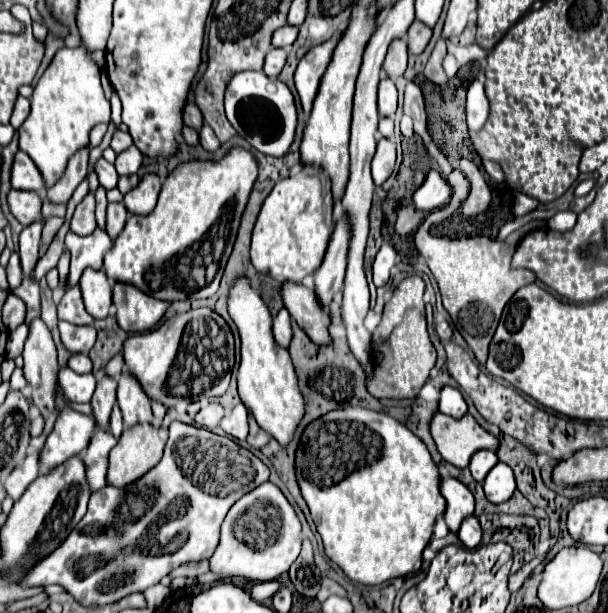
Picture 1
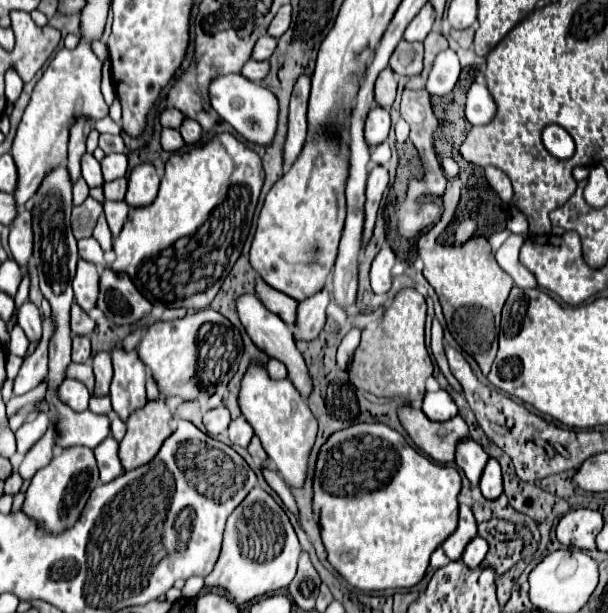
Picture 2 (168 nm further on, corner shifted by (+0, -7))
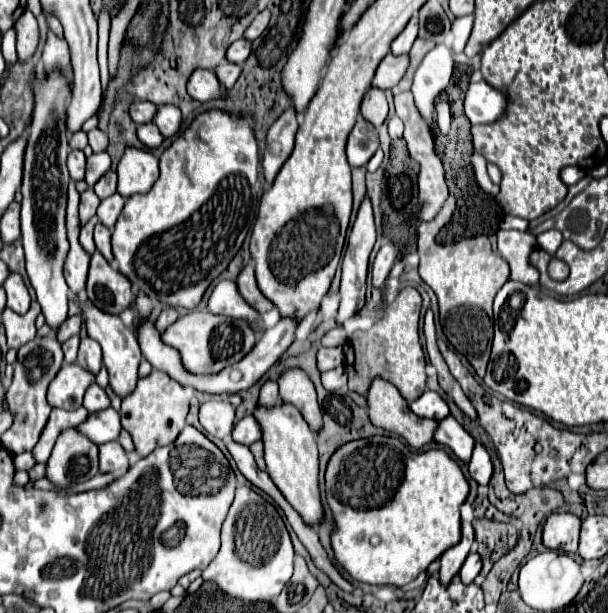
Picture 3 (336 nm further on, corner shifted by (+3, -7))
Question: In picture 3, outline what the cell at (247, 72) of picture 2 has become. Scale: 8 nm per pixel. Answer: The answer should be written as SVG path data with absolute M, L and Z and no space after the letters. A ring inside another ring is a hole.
M223 63L221 67L215 69L215 73L217 73L217 77L221 77L221 81L227 85L227 89L231 89L241 75L241 67L233 65L233 63Z

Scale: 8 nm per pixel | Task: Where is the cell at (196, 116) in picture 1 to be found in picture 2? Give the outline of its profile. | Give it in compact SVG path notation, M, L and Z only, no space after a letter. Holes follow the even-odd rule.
M168 107L168 109L164 109L164 111L160 113L160 125L162 125L162 127L178 129L180 123L182 123L182 119L184 119L184 115L182 115L178 109L172 109L172 107Z

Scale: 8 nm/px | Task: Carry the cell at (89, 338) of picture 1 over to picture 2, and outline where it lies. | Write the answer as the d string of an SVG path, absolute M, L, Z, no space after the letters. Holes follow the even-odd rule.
M76 335L72 339L72 363L86 363L90 359L90 339Z

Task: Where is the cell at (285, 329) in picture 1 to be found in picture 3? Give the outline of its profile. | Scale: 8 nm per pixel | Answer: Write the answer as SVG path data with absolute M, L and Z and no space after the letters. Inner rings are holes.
M269 379L269 381L265 381L263 383L263 387L261 387L261 395L259 395L259 403L261 405L273 405L273 403L277 403L277 399L279 399L279 389L277 389L277 381L275 379Z

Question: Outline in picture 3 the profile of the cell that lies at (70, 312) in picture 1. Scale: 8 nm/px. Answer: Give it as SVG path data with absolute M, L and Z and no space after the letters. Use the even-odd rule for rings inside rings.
M73 315L73 317L69 317L65 321L65 327L61 327L61 331L57 333L57 339L63 343L65 339L69 339L73 335L79 335L81 327L83 327L83 317L81 315Z

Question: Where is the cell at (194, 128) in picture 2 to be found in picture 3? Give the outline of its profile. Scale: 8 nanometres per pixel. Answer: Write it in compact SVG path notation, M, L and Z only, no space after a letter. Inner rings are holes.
M161 105L159 107L155 123L157 123L157 127L163 131L163 135L167 139L179 135L181 121L183 121L183 117L181 117L181 111L177 107L169 107L169 105Z

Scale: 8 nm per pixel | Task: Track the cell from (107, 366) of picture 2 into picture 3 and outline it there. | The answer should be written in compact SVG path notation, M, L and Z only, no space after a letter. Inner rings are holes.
M89 337L81 339L77 363L79 363L83 369L91 371L91 373L97 377L99 371L101 371L101 367L103 367L103 353L101 353L99 343L95 343L95 341L89 339Z

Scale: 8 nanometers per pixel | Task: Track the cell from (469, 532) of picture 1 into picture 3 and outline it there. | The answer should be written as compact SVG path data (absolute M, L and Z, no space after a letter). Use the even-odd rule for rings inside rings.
M473 551L473 553L465 559L465 563L463 563L461 571L459 571L461 581L463 581L463 583L473 583L475 577L479 575L479 571L481 571L481 557L479 557L477 551Z

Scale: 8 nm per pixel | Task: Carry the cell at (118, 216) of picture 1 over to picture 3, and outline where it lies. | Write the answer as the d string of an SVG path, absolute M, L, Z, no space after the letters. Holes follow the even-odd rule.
M119 193L103 199L101 205L99 205L99 211L97 211L99 221L101 221L107 229L113 229L115 223L117 223L117 219L119 219L119 215L121 215L121 211L123 211L123 205L125 205L125 199L123 199Z

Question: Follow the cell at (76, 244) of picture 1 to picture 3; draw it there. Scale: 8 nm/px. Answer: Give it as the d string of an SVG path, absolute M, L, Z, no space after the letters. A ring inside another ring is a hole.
M91 219L79 233L79 243L89 255L95 253L95 243L93 243L93 227L95 227L95 223L97 223L97 219Z

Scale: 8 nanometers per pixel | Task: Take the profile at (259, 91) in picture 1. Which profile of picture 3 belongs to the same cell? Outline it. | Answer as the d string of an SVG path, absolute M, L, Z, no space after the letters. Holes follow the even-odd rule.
M197 69L191 79L189 79L189 95L195 101L207 103L207 101L219 101L219 99L227 99L227 89L221 85L221 81L217 79L215 71L207 71L207 69Z

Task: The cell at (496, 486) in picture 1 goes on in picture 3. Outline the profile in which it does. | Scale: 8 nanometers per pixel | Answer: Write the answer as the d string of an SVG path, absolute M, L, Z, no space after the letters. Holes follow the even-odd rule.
M477 443L475 449L473 449L473 457L469 461L469 475L481 485L481 487L487 487L489 481L491 481L491 475L493 475L493 463L491 463L491 457L487 453L487 449Z

